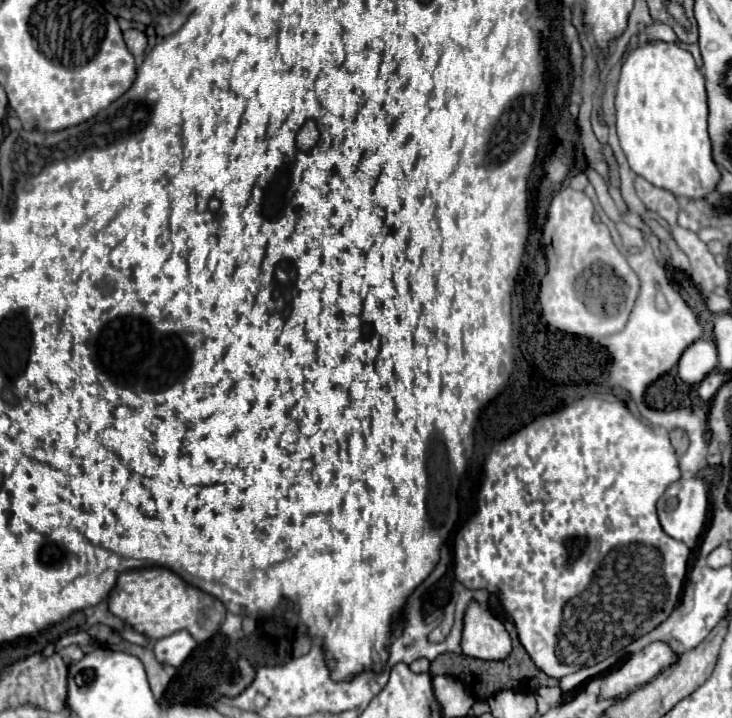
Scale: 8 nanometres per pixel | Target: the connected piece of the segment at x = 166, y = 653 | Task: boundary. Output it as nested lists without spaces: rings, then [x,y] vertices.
[[[180,630],[172,636],[156,640],[152,650],[154,650],[158,662],[164,662],[164,664],[170,664],[170,666],[178,668],[190,656],[190,652],[194,648],[196,648],[194,638],[186,630]]]

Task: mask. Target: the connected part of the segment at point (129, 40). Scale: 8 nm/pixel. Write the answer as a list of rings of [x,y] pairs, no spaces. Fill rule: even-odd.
[[[126,30],[124,32],[124,42],[136,58],[140,58],[146,50],[146,34],[140,32],[140,30]]]

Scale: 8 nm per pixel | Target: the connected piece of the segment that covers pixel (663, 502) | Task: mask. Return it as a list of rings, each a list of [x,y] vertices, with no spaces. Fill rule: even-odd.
[[[680,478],[672,486],[666,488],[666,492],[658,500],[658,516],[664,532],[686,546],[694,548],[706,522],[706,510],[708,510],[708,488],[702,478]]]

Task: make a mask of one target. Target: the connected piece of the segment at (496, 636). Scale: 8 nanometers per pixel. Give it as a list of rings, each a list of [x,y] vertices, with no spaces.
[[[476,602],[470,604],[464,616],[462,652],[480,660],[506,660],[512,652],[512,642],[504,624]]]

